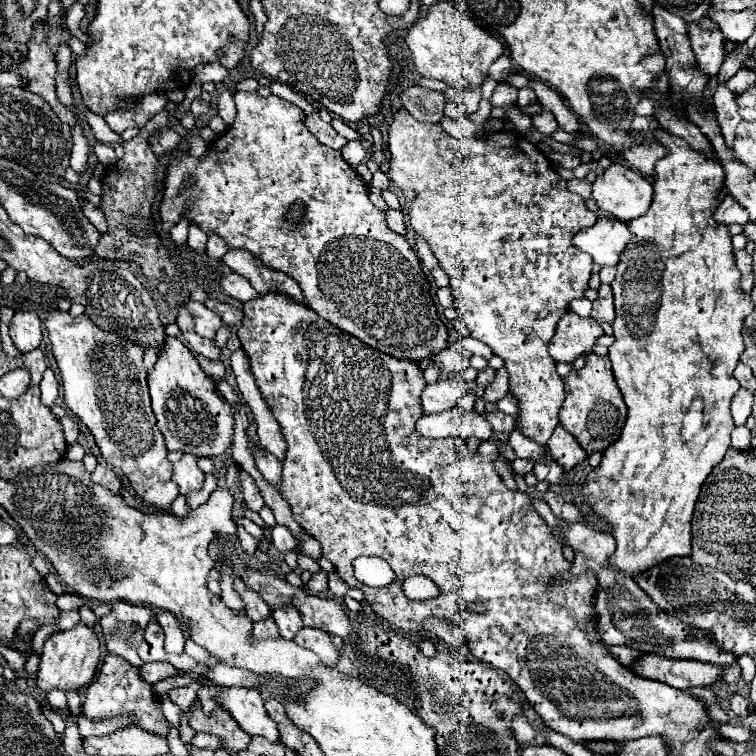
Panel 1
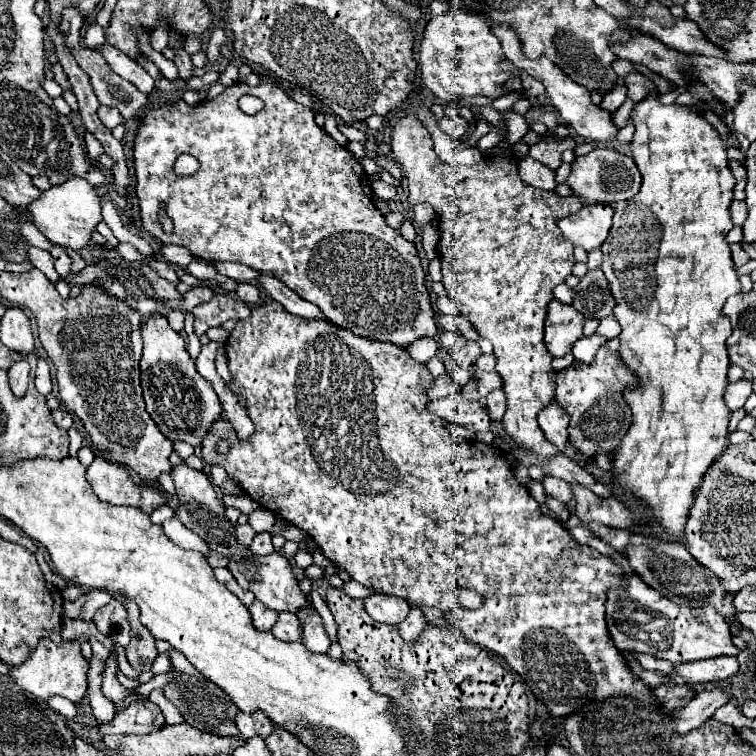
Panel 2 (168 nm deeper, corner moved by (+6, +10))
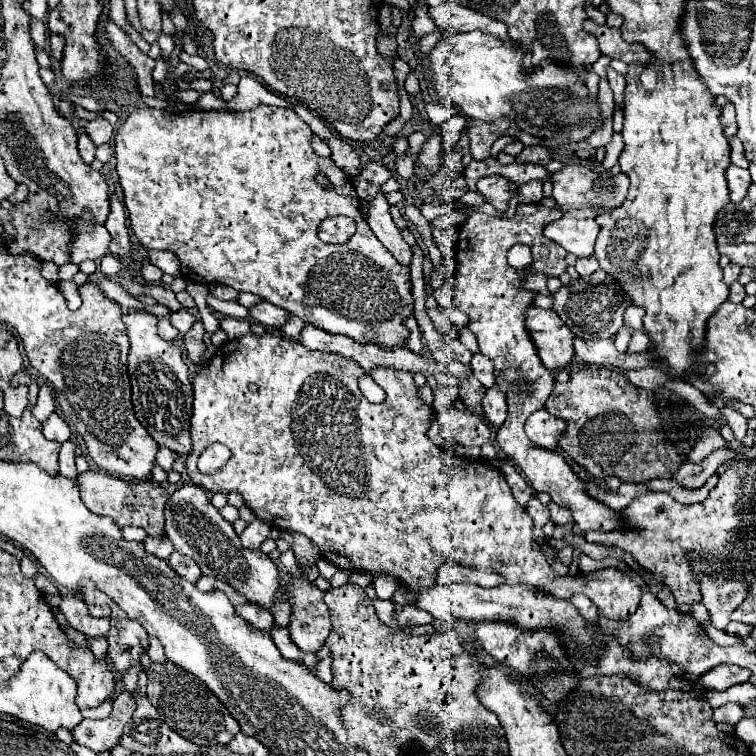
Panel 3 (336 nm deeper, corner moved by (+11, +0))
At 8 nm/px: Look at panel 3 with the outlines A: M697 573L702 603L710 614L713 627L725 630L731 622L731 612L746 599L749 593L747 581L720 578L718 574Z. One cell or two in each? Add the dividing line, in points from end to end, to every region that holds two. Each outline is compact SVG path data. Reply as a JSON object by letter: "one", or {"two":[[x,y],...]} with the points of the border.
{"A":"one"}

